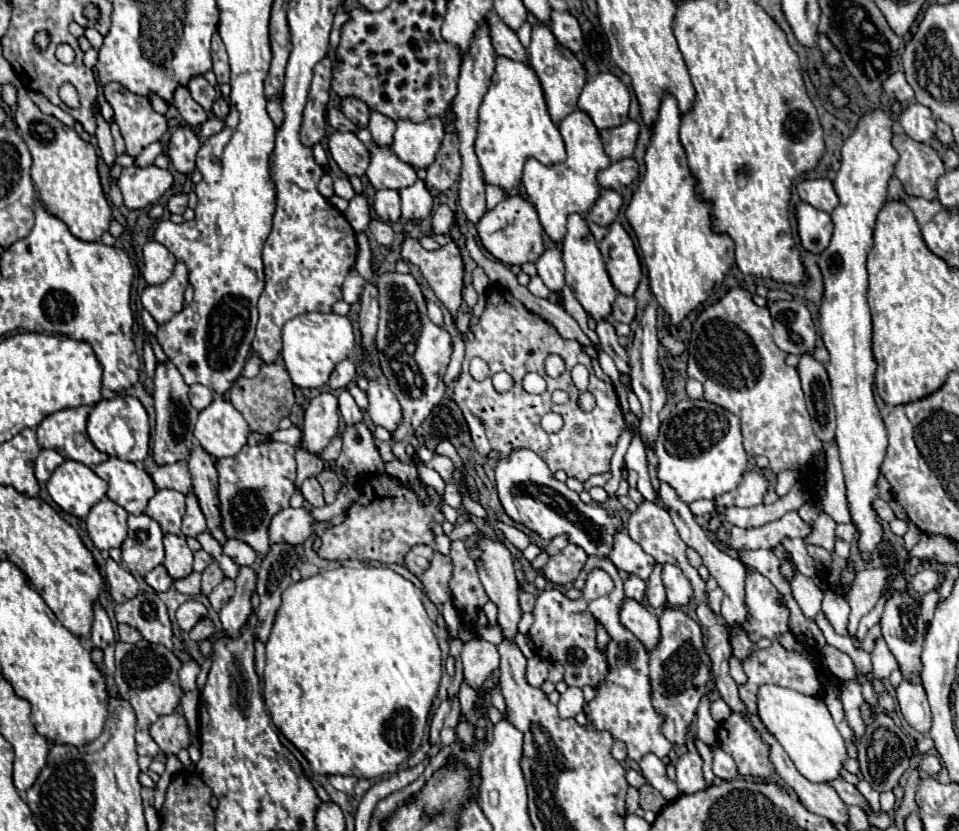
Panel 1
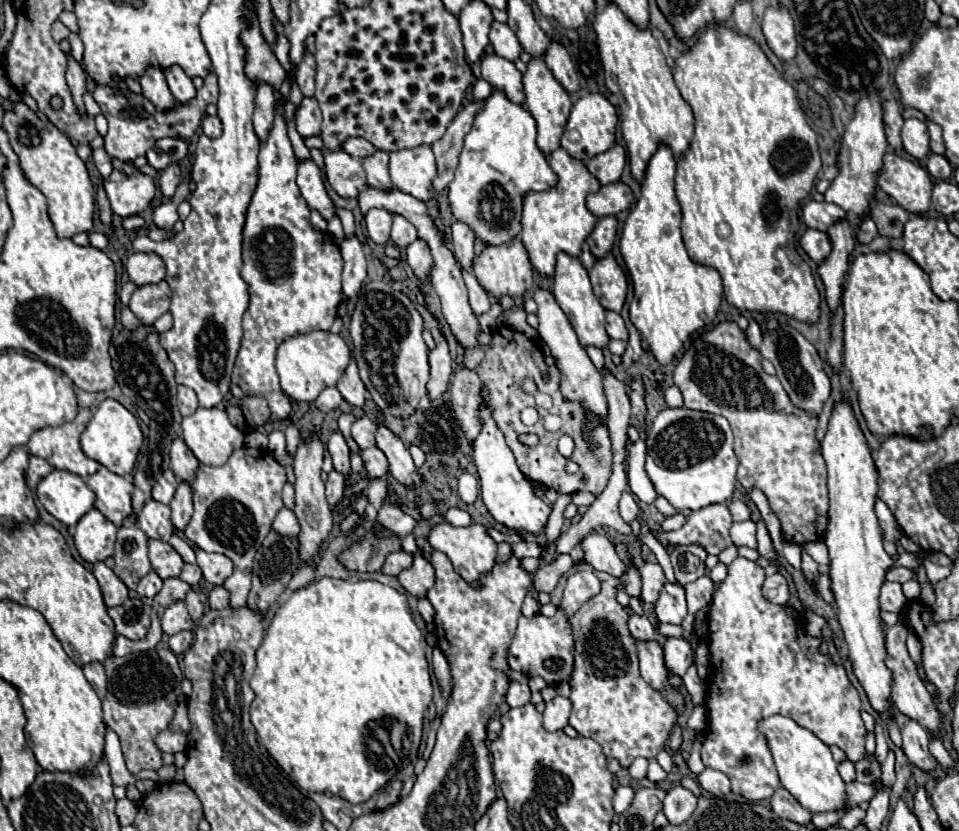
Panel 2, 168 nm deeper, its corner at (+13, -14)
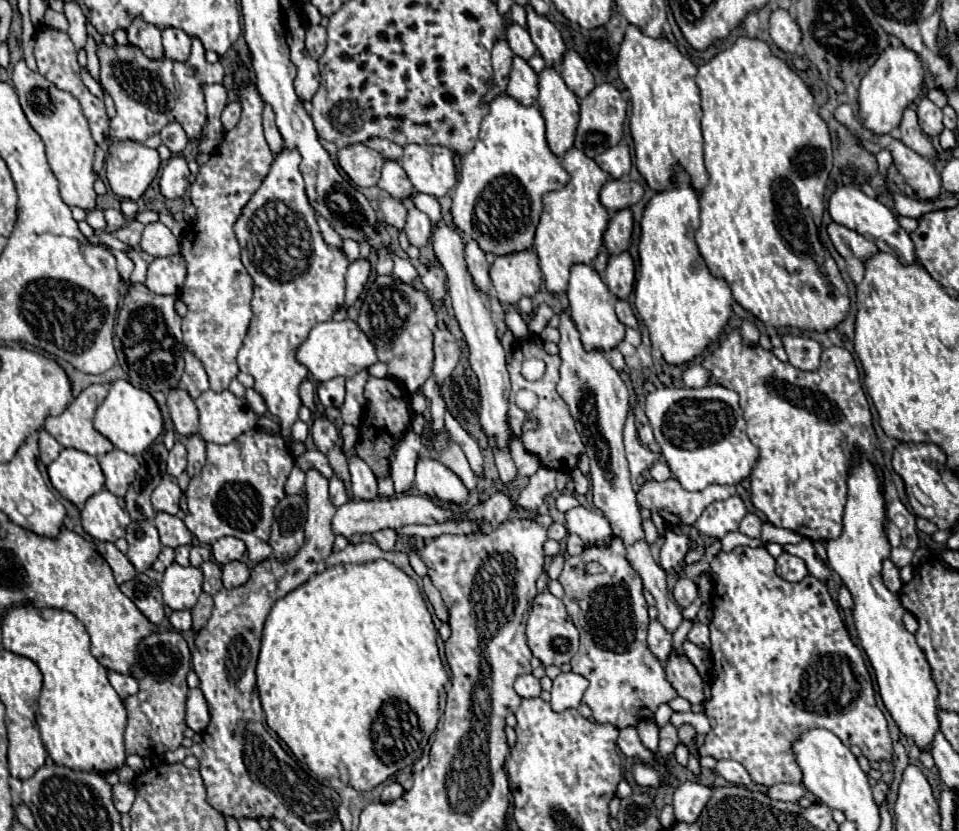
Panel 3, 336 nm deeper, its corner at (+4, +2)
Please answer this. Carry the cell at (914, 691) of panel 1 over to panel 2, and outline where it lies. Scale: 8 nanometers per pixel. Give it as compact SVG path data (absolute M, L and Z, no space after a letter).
M910 718L902 724L900 732L902 732L902 740L904 740L902 750L908 756L908 760L914 766L918 766L920 770L926 770L926 772L934 770L938 766L938 762L928 752L928 732L918 722L914 722Z

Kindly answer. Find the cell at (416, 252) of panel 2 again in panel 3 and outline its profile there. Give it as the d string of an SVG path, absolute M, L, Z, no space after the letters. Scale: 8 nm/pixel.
M433 260L427 266L427 272L425 272L425 276L421 280L423 280L423 286L425 286L427 294L433 300L443 300L443 294L445 294L445 272L443 272L443 268L441 268L441 264L437 260Z

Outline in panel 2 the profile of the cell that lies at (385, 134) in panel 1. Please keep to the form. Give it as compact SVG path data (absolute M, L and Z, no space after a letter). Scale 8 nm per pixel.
M376 150L374 156L368 156L362 160L366 176L368 176L368 186L372 188L392 188L390 176L388 176L388 152Z

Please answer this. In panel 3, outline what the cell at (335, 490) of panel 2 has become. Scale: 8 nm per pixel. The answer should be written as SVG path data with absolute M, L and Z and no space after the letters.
M333 476L333 478L329 480L329 494L331 494L331 502L333 502L335 506L343 506L343 504L349 502L345 482L339 480L337 476Z

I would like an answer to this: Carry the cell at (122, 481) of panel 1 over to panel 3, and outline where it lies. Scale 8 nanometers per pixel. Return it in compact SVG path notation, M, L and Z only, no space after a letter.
M115 448L115 450L99 456L99 464L105 474L105 488L111 494L123 498L129 484L135 480L139 462L131 454L125 454L123 450Z

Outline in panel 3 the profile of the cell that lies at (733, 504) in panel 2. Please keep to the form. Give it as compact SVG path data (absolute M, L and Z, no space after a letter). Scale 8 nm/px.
M671 478L667 482L655 482L655 480L645 482L643 488L637 494L637 502L643 508L649 508L649 510L655 508L659 512L659 516L667 524L673 524L673 526L691 526L711 502L724 500L735 494L737 494L735 486L718 484L709 485L705 490L701 490L701 492L689 492L675 478Z

